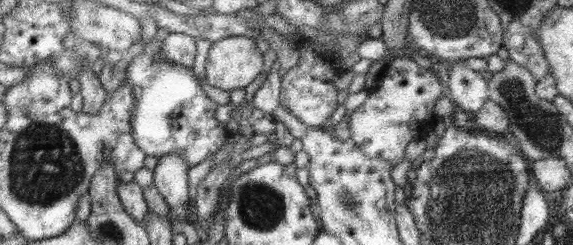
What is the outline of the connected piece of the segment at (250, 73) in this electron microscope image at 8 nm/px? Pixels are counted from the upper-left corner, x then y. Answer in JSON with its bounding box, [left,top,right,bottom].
[205,35,262,96]

